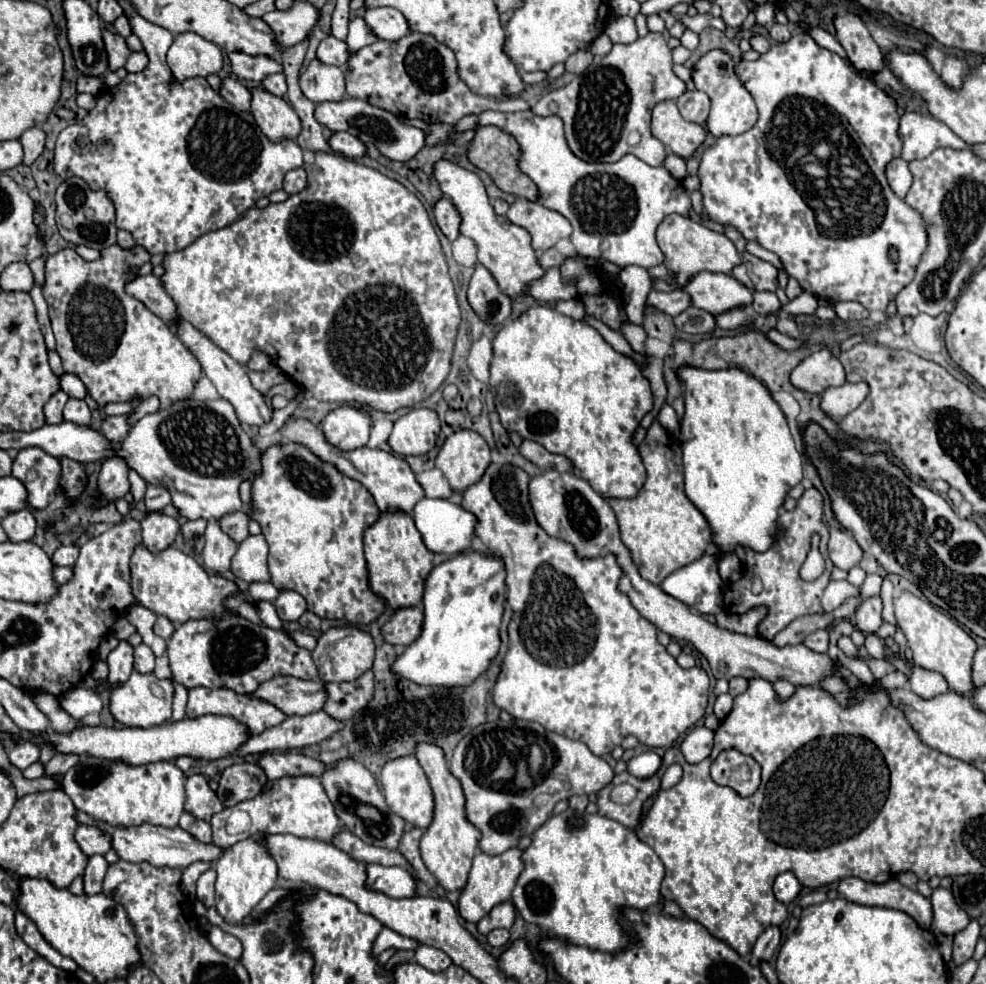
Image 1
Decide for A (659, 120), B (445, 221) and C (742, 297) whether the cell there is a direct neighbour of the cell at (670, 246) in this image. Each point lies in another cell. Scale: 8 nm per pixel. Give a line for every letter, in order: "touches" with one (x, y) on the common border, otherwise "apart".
A: apart
B: apart
C: touches (704, 271)

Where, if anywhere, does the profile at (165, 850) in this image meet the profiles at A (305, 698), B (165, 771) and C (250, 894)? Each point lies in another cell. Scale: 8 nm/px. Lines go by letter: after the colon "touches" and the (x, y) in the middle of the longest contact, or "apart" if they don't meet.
A: apart
B: touches (124, 825)
C: touches (218, 857)

